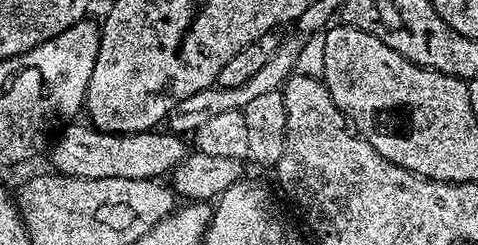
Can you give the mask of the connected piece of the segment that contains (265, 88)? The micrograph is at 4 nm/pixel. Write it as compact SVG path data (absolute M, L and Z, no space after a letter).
M299 41L284 42L276 51L273 49L269 53L266 64L262 64L262 69L250 80L246 80L246 84L238 84L238 88L222 88L217 85L207 86L202 92L194 92L194 96L186 96L186 100L182 100L182 104L178 104L168 113L167 129L171 133L181 136L192 136L195 135L198 128L202 128L202 124L208 123L213 116L219 116L222 112L234 112L235 110L243 112L246 104L250 104L250 100L255 100L257 96L263 96L265 92L274 92L283 87L284 81L296 69L296 57L299 51Z

